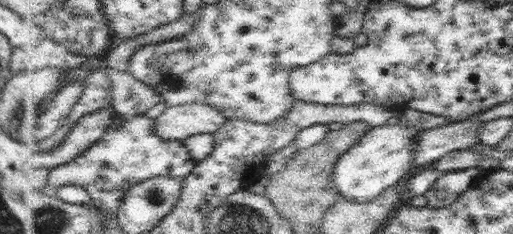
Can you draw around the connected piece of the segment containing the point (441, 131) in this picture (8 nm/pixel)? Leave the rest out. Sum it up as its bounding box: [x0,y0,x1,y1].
[415,117,483,167]

